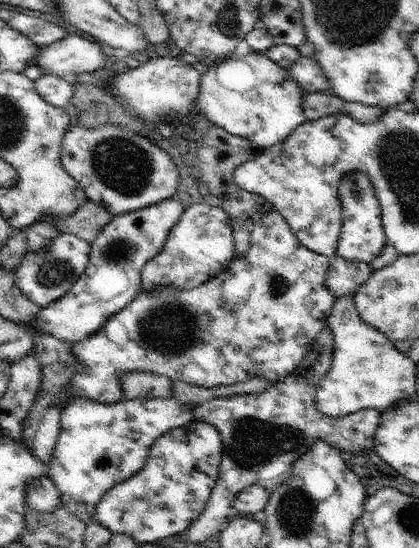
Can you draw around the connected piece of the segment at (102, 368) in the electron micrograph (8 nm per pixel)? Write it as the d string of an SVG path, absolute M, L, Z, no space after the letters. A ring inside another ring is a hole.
M273 208L254 224L250 237L250 250L248 250L244 256L234 258L224 272L220 272L220 274L212 278L212 280L208 280L208 282L205 282L202 286L197 286L192 290L176 290L176 288L170 288L170 286L158 286L158 288L154 288L154 290L150 290L150 292L140 291L138 292L138 296L136 296L128 306L125 306L120 312L108 318L108 322L106 322L94 336L90 336L90 338L86 338L86 340L82 340L82 342L73 344L72 354L74 354L74 358L76 358L80 364L84 364L84 370L82 370L82 372L76 372L76 374L72 376L72 386L70 386L70 398L68 398L68 401L76 400L76 398L80 398L80 396L82 396L82 398L88 398L88 400L92 400L92 402L100 402L100 404L116 404L116 402L120 402L120 400L125 400L124 396L122 396L120 380L122 380L122 376L128 374L128 372L146 372L164 375L170 380L182 380L182 382L186 382L186 384L202 386L202 388L232 386L232 384L246 382L255 376L266 378L273 383L283 381L299 367L300 363L303 363L306 354L310 352L310 344L312 344L318 334L327 327L327 320L335 303L332 292L326 288L326 276L328 276L328 268L330 268L332 260L334 260L334 257L316 254L316 252L310 250L310 248L306 248L304 244L300 244L300 240L294 236L288 226L288 222L284 220L284 216ZM236 266L240 266L240 270L246 268L246 270L252 272L252 294L250 294L250 298L248 298L244 304L240 304L239 302L234 304L234 306L228 306L228 304L232 303L224 300L221 293L221 285L224 280L232 277L228 276L228 274L236 272Z

